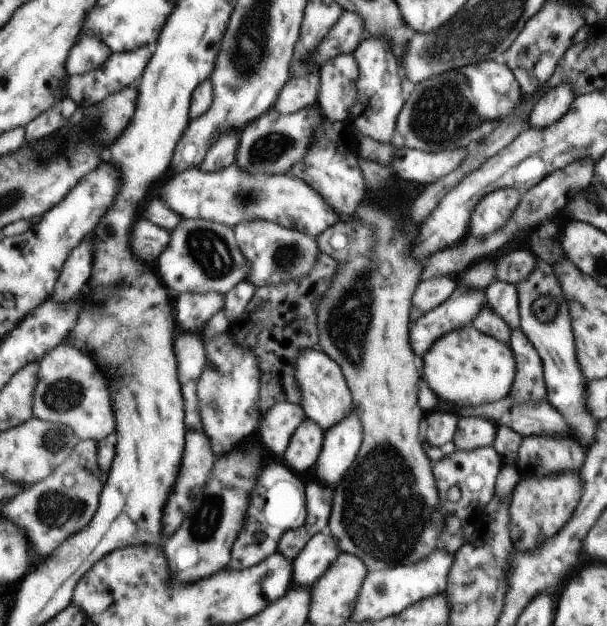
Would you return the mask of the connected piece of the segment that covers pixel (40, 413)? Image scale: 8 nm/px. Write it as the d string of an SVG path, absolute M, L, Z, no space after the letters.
M68 343L56 346L39 361L38 382L32 398L32 411L39 420L68 426L80 439L103 440L115 430L115 418L107 392L107 380L88 354Z

